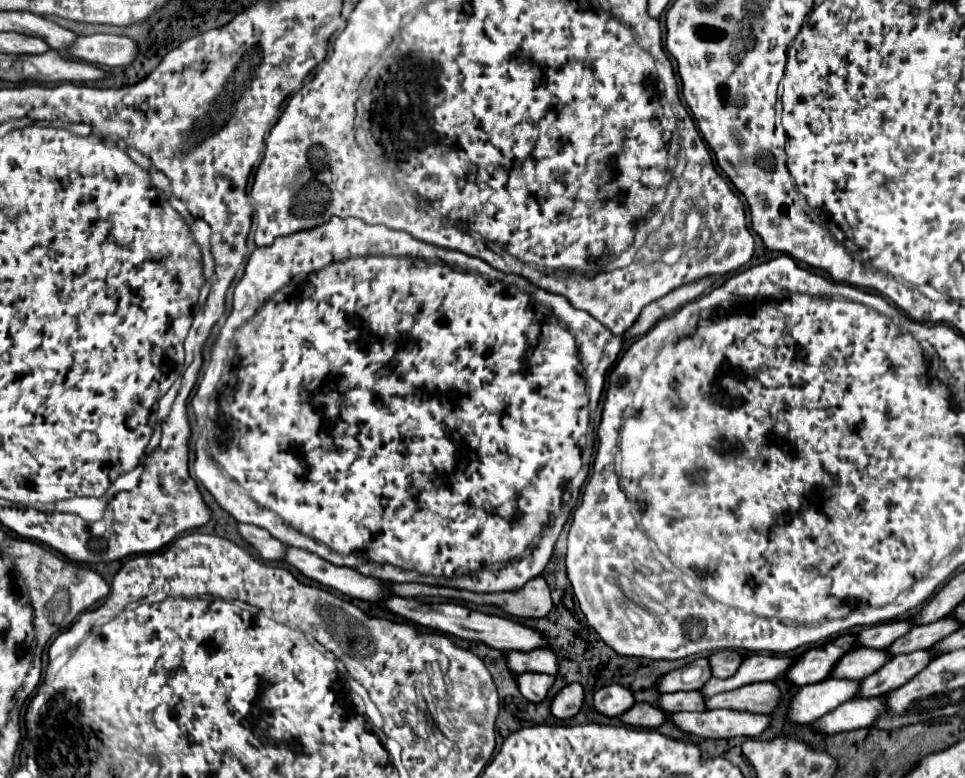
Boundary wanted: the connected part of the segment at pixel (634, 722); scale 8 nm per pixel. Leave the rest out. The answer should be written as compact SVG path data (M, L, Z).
M636 703L626 713L620 715L620 721L624 725L642 727L642 729L656 729L666 721L666 713L650 703Z

